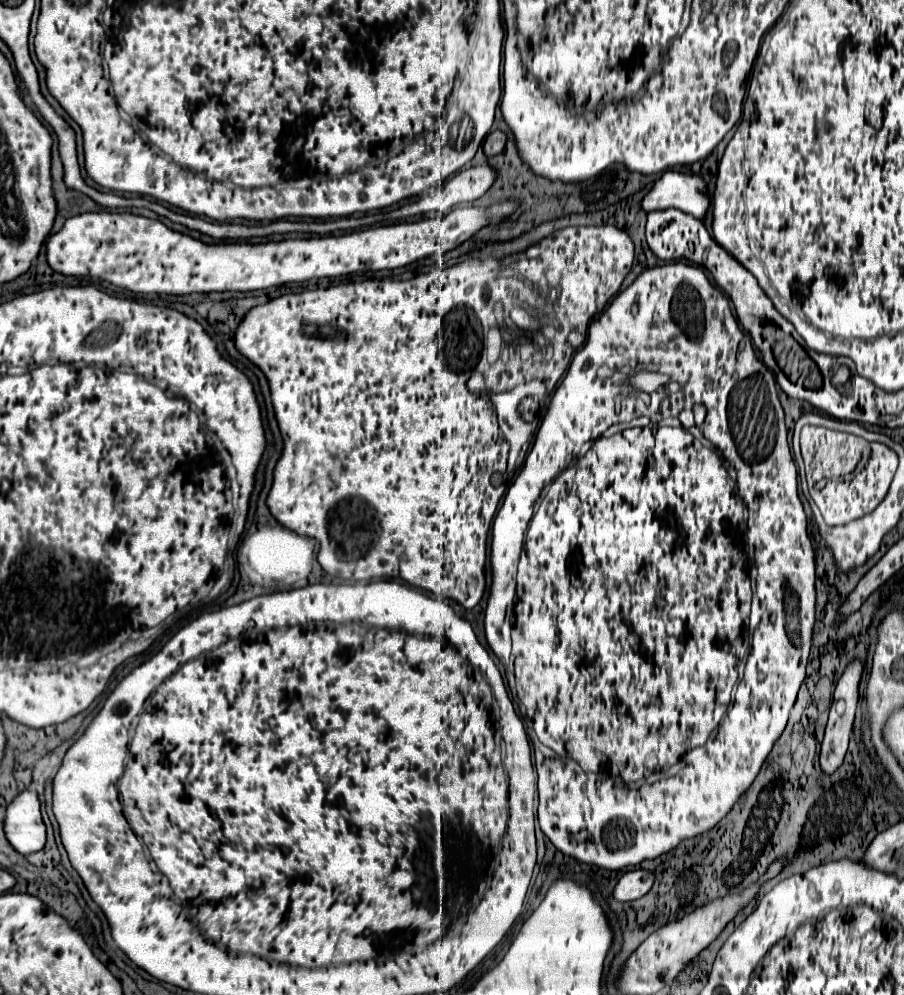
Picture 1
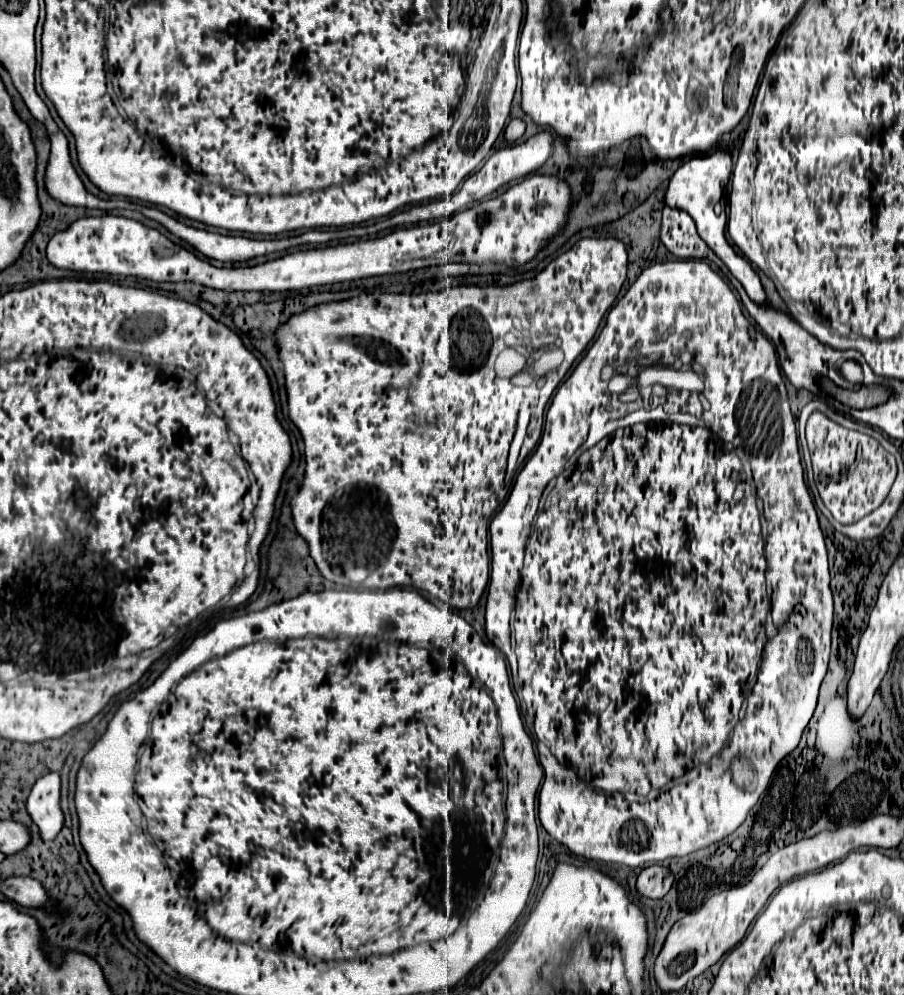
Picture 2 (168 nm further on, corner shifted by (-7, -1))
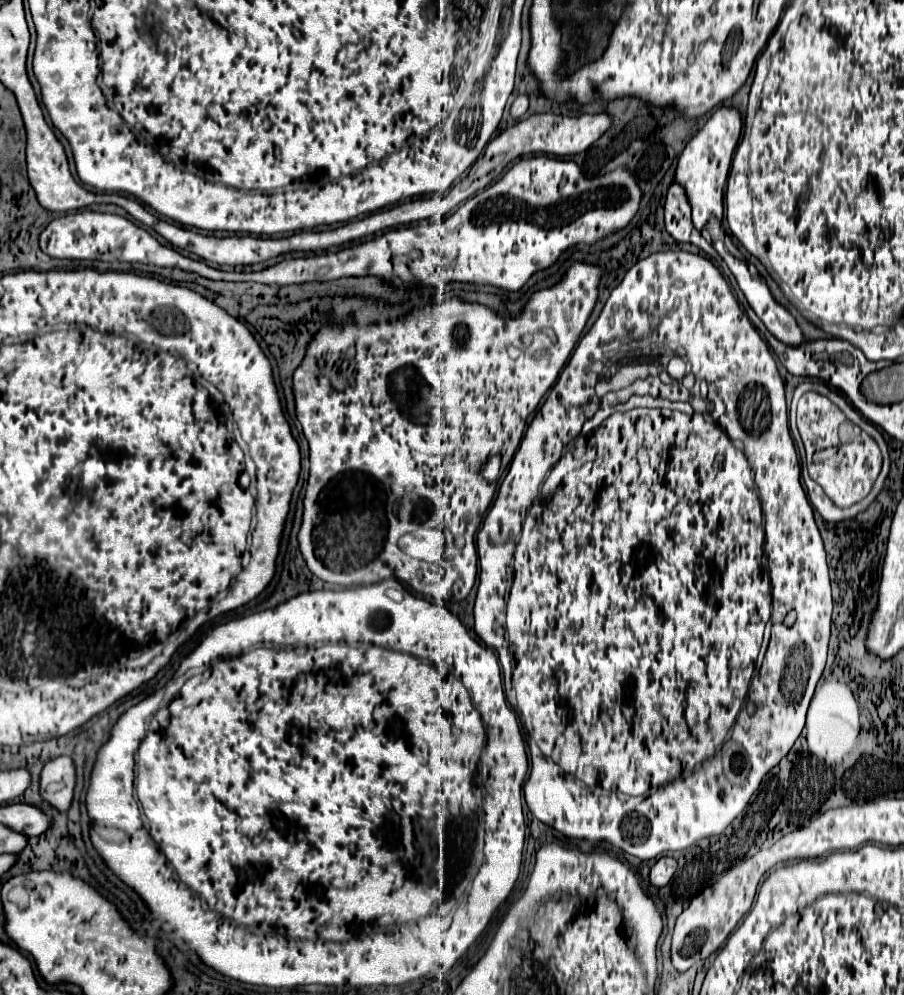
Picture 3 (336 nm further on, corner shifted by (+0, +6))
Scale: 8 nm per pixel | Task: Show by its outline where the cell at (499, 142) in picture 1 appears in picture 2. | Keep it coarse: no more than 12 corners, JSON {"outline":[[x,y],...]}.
{"outline":[[521,119],[505,127],[505,141],[515,143],[525,133]]}

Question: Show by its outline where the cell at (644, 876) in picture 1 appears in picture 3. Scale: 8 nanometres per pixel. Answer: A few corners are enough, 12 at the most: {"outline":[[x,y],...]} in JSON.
{"outline":[[660,858],[650,870],[654,886],[666,886],[676,872],[676,860]]}

